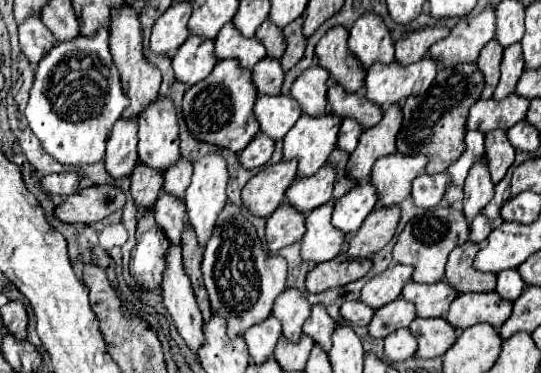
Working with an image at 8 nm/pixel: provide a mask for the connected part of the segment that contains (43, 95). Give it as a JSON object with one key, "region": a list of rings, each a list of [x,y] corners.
{"region":[[[101,27],[95,35],[79,33],[71,41],[57,43],[39,61],[25,117],[51,157],[65,165],[81,167],[105,157],[111,127],[127,105],[119,71],[109,53],[109,31]]]}

